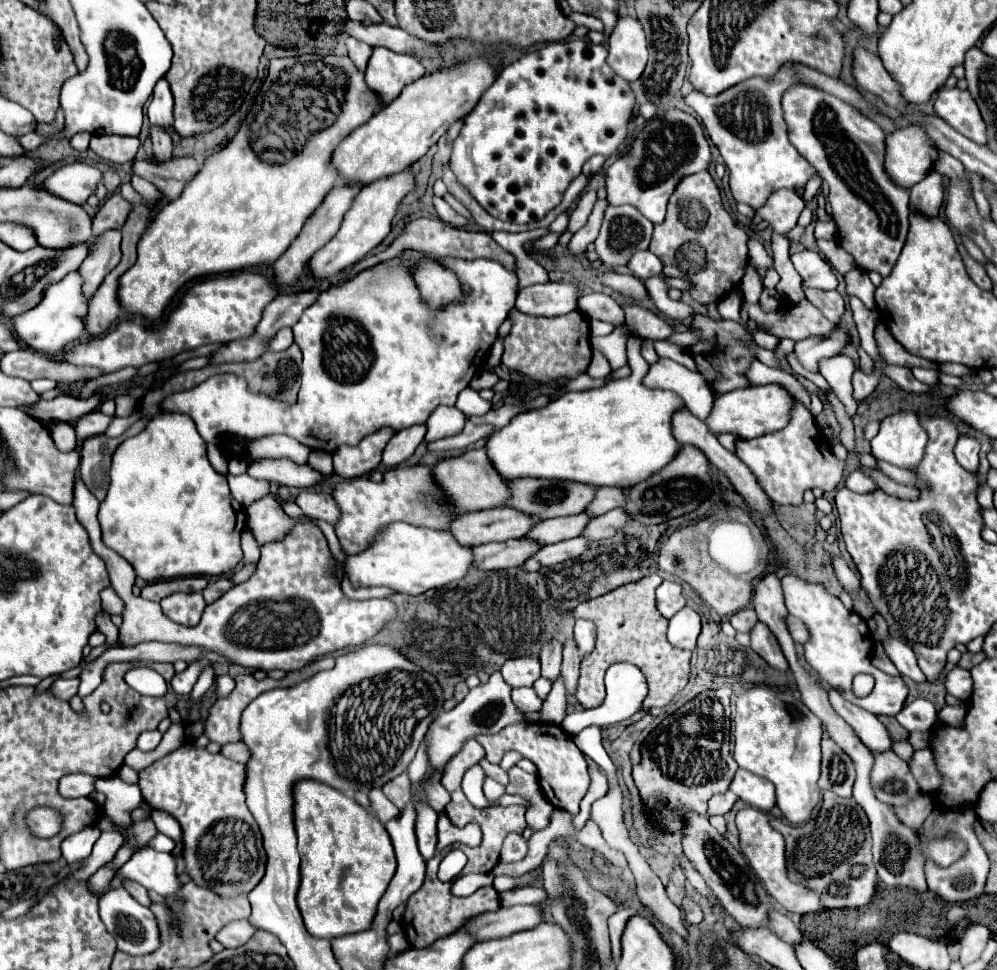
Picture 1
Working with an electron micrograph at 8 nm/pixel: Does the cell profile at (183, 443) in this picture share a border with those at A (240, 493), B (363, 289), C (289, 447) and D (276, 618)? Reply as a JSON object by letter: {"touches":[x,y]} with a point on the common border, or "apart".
{"A":{"touches":[229,488]},"B":{"touches":[201,437]},"C":"apart","D":{"touches":[110,547]}}

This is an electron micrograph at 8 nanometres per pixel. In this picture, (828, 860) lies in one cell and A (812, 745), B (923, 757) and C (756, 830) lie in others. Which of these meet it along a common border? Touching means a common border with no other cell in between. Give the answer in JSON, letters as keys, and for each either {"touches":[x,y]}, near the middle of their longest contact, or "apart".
{"A":{"touches":[815,810]},"B":"apart","C":{"touches":[786,865]}}

